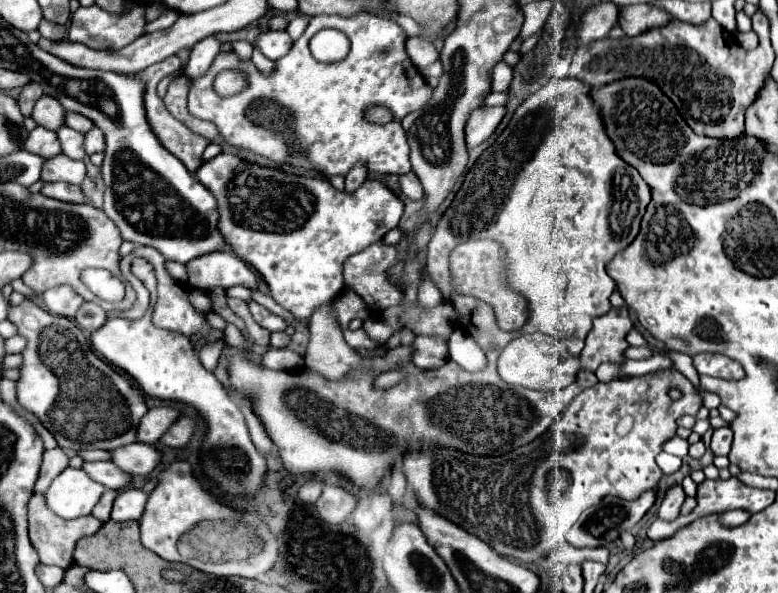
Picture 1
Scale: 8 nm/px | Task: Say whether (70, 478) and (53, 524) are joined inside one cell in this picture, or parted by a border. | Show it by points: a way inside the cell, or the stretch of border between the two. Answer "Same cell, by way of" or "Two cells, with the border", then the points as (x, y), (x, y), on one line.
Two cells, with the border (45, 494), (47, 505), (51, 508), (51, 511), (59, 515), (59, 517), (63, 517), (63, 519), (78, 519), (79, 517), (84, 517), (91, 514)

